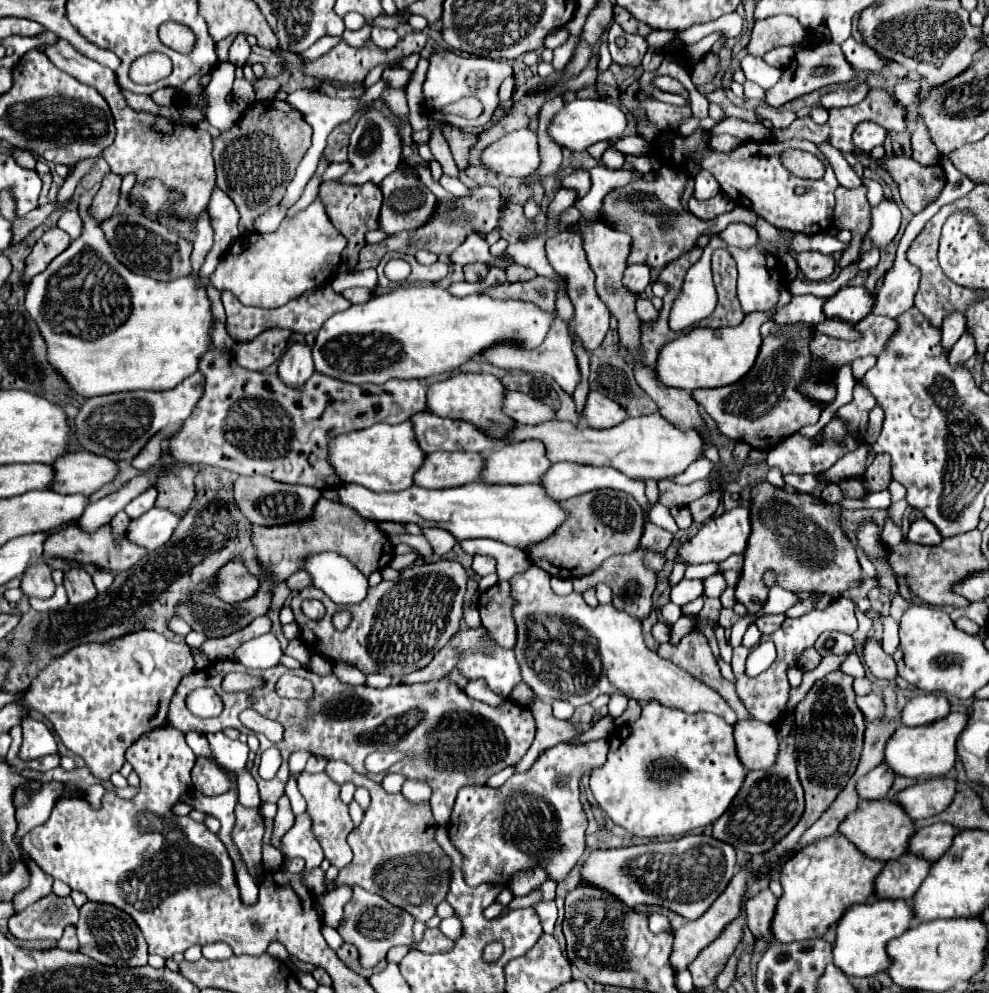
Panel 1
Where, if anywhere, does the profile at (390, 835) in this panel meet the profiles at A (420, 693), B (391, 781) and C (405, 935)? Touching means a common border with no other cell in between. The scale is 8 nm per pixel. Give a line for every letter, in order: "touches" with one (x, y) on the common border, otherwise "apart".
A: touches (356, 770)
B: touches (387, 791)
C: touches (386, 900)

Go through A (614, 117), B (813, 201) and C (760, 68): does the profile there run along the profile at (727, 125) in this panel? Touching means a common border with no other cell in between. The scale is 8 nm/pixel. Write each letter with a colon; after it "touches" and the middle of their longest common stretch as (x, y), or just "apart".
A: apart
B: touches (757, 142)
C: apart

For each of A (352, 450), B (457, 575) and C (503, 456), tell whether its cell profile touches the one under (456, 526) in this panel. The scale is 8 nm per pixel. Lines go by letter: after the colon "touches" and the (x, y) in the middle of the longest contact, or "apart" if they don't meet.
A: touches (377, 492)
B: apart
C: touches (510, 483)

